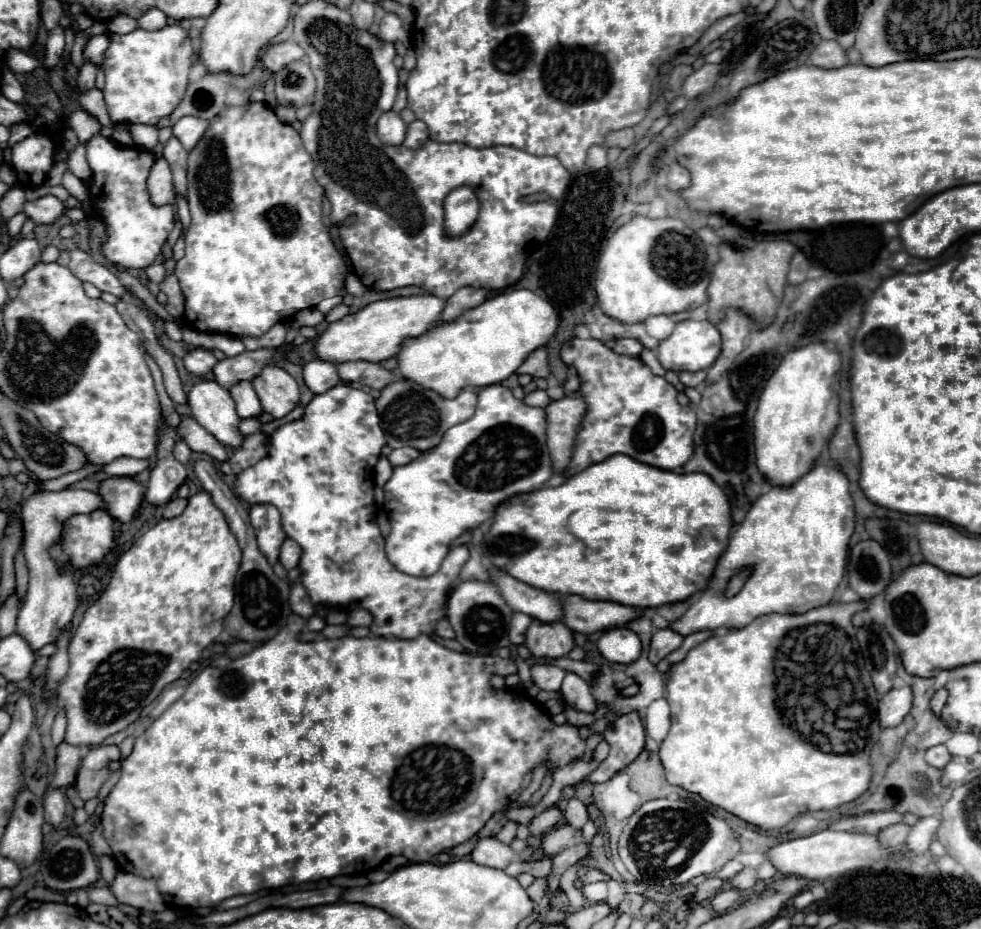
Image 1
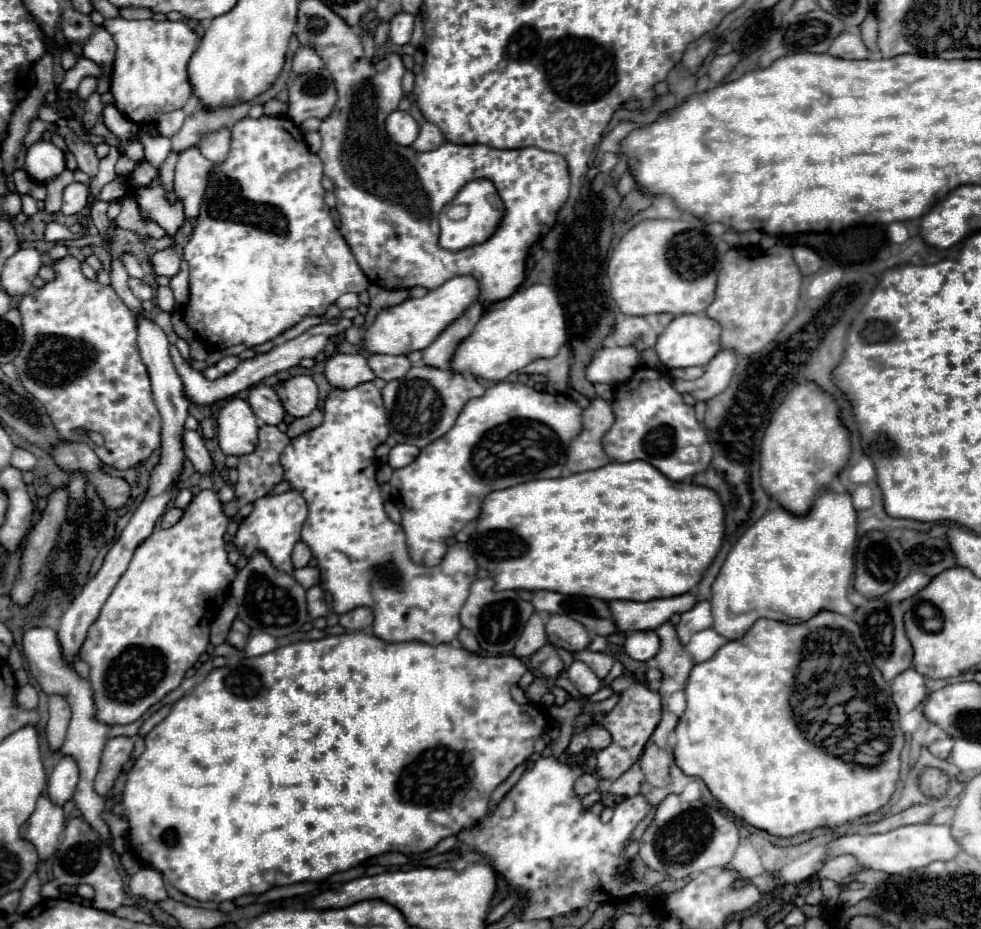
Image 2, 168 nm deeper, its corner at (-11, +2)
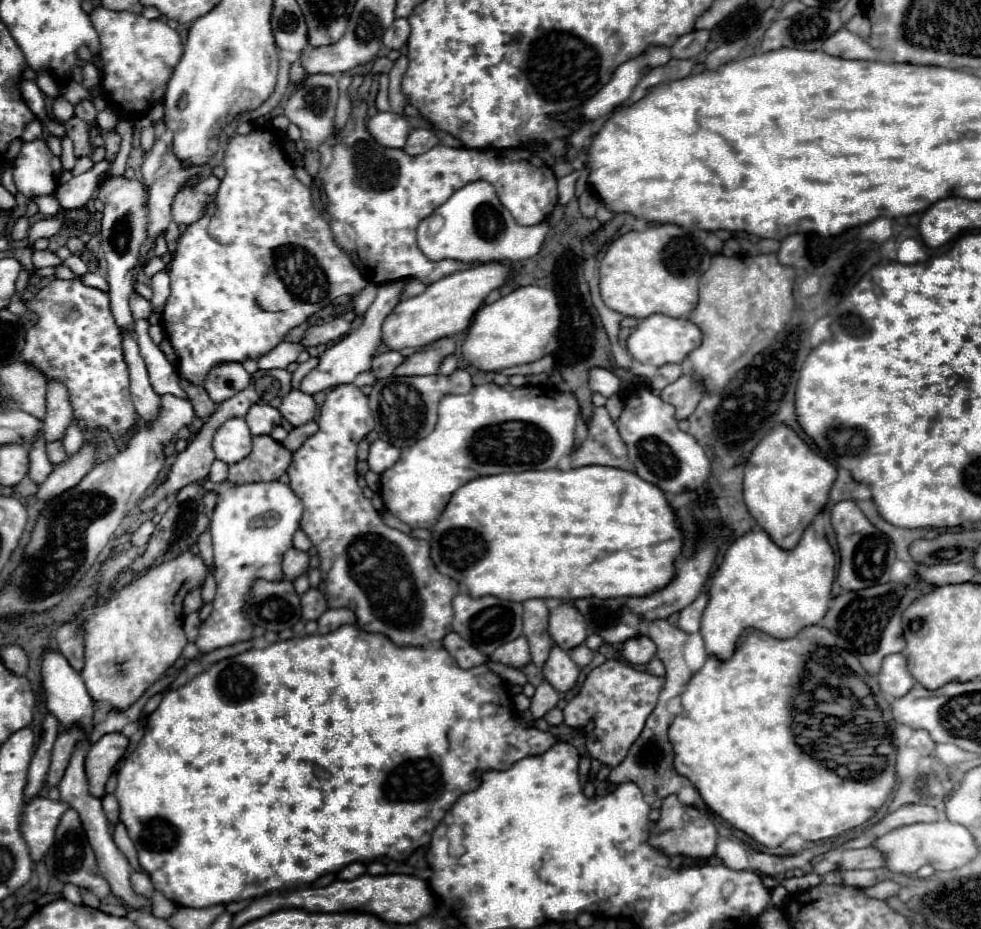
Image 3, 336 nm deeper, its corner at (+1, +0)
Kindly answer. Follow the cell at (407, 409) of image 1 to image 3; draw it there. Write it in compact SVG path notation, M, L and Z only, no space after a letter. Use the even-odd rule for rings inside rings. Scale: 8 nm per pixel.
M455 370L449 376L391 376L387 380L377 380L373 384L373 392L369 394L371 414L375 418L375 432L381 440L395 444L397 448L405 448L429 436L437 424L437 404L447 394L467 394L471 392L471 376L467 370Z

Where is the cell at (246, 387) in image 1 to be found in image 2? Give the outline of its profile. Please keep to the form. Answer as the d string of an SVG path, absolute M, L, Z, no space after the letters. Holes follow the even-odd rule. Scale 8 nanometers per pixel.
M255 386L255 388L251 388L247 402L253 408L255 416L259 420L263 420L265 424L277 426L277 424L283 422L285 410L283 410L283 404L279 402L277 392L271 386Z

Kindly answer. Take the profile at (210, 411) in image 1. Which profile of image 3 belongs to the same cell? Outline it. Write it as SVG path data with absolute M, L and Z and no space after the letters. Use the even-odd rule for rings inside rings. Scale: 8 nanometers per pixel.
M229 418L213 434L213 452L217 460L235 464L251 452L251 432L243 418Z

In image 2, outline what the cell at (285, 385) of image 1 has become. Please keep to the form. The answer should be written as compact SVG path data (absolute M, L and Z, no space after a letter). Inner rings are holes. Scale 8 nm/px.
M295 376L281 384L275 384L275 390L285 406L285 412L289 412L295 418L309 416L317 404L319 404L319 392L317 384L311 376Z

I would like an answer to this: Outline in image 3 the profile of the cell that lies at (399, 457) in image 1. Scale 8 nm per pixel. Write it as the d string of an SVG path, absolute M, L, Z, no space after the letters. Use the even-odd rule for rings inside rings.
M377 440L377 442L371 444L367 462L369 462L369 468L371 468L373 472L379 472L379 474L381 474L381 472L385 472L387 468L391 468L391 466L399 460L399 456L401 456L401 450L399 450L399 448L391 446L391 444L383 442L383 440Z

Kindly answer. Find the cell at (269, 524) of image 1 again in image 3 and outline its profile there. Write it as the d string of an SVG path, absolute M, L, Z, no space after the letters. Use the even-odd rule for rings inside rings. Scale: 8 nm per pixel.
M221 482L219 502L215 506L211 536L213 536L213 560L217 594L213 598L213 612L203 622L197 638L197 648L207 654L223 646L231 646L239 640L251 638L251 622L243 616L243 600L257 578L283 580L281 558L291 548L293 534L299 530L303 512L301 500L283 482L259 482L259 484L231 484Z

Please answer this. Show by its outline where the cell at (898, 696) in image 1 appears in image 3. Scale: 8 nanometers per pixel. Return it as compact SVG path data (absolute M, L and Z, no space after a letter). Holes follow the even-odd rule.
M903 654L887 656L887 660L883 660L883 668L877 680L879 680L881 692L893 700L903 698L915 686L915 680L907 672L907 662Z

